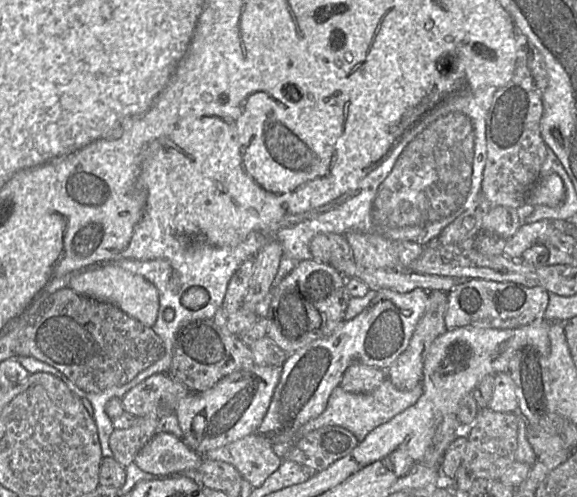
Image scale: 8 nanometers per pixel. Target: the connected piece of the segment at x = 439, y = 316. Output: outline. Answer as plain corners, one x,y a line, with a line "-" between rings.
429,291
426,310
419,320
407,349
388,367
387,377
401,391
421,383
424,361
433,341
444,334
447,293

